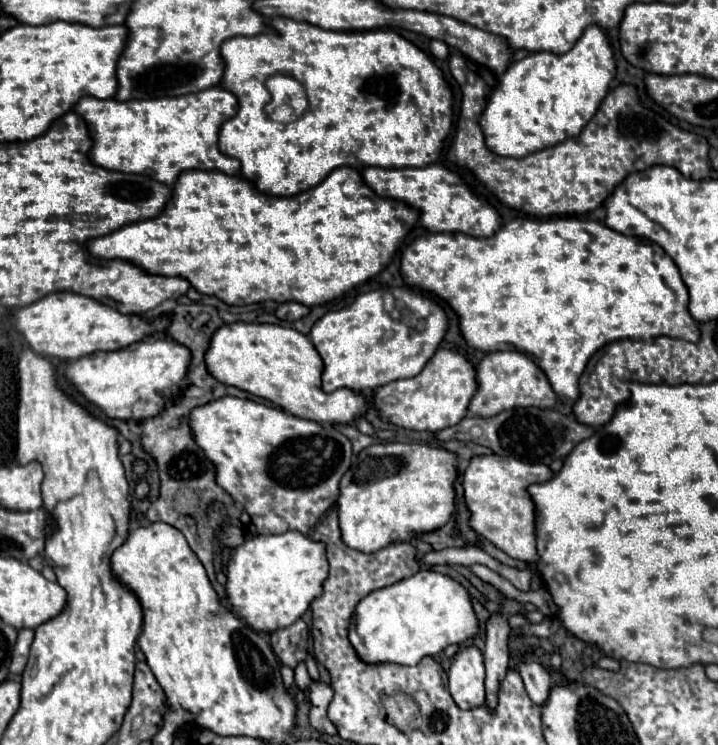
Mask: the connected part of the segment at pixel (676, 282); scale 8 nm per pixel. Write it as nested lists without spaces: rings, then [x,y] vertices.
[[[569,216],[547,218],[547,220],[515,218],[515,220],[505,222],[489,238],[473,238],[473,236],[465,236],[465,234],[423,234],[423,236],[415,238],[411,244],[407,244],[401,252],[401,278],[409,286],[417,286],[421,290],[433,292],[435,296],[443,298],[457,314],[461,336],[465,338],[465,342],[471,348],[481,350],[481,352],[491,352],[491,350],[507,350],[507,344],[511,344],[515,350],[529,354],[533,358],[533,362],[537,362],[537,366],[541,366],[541,370],[545,372],[545,376],[557,396],[571,398],[571,400],[577,400],[579,376],[583,374],[589,358],[609,342],[623,340],[623,338],[647,340],[647,338],[655,338],[655,336],[685,338],[689,342],[699,342],[699,328],[687,310],[687,302],[689,302],[687,286],[683,284],[675,262],[667,256],[667,252],[661,246],[657,246],[645,238],[633,238],[633,236],[619,234],[619,232],[607,228],[603,222],[579,220],[579,218],[569,218]]]

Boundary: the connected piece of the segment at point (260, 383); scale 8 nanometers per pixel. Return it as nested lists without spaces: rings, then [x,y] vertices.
[[[253,322],[223,324],[209,340],[205,364],[209,374],[213,374],[213,378],[219,382],[269,400],[281,410],[305,420],[351,424],[355,416],[365,412],[365,396],[355,394],[349,388],[339,388],[331,394],[321,390],[321,356],[317,354],[311,340],[295,328]]]

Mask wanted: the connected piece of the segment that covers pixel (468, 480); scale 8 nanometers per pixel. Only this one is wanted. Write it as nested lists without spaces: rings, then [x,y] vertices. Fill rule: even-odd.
[[[497,454],[473,456],[463,472],[463,502],[469,510],[469,526],[493,546],[511,558],[537,562],[535,550],[535,506],[525,492],[529,484],[547,482],[553,472],[545,464],[529,464],[517,458],[501,458]]]

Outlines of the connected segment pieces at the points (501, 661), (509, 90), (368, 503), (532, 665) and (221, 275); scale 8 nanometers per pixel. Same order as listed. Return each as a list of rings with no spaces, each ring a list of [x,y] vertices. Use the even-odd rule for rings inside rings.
[[[507,600],[503,604],[503,614],[491,616],[487,622],[487,646],[485,646],[485,706],[495,712],[497,708],[497,690],[501,686],[501,678],[507,674],[509,666],[509,652],[507,652],[507,638],[511,628],[507,626],[507,616],[519,614],[521,604],[515,600]]]
[[[599,26],[585,28],[581,38],[575,42],[575,46],[561,56],[551,52],[537,52],[523,60],[511,62],[505,74],[497,78],[497,84],[489,92],[485,110],[479,118],[479,126],[485,134],[485,144],[495,154],[501,154],[507,158],[523,158],[525,154],[545,150],[545,146],[555,146],[557,142],[565,142],[567,136],[575,138],[585,126],[585,122],[593,118],[595,110],[599,108],[601,100],[605,98],[609,90],[613,76],[615,76],[613,50],[607,42],[607,36],[603,34]]]
[[[373,444],[359,452],[339,482],[341,540],[371,554],[393,542],[409,542],[413,534],[437,530],[453,514],[457,456],[425,444]]]
[[[523,662],[523,664],[519,664],[519,674],[521,674],[523,682],[525,682],[529,698],[537,706],[543,706],[545,698],[549,698],[549,690],[551,690],[549,672],[537,662]]]
[[[349,166],[337,168],[333,170],[323,182],[319,182],[315,188],[309,188],[301,194],[289,196],[289,198],[279,198],[279,196],[267,196],[261,194],[253,188],[251,182],[239,178],[239,176],[227,176],[223,172],[203,172],[203,170],[187,170],[185,174],[179,174],[177,182],[173,184],[173,194],[169,198],[169,202],[165,204],[165,210],[157,216],[157,218],[149,218],[149,220],[141,220],[141,222],[133,222],[129,226],[123,226],[121,230],[115,230],[113,234],[101,236],[101,238],[93,238],[87,242],[87,250],[89,254],[93,254],[95,258],[101,260],[125,260],[141,270],[145,270],[147,274],[159,274],[159,276],[179,276],[185,278],[191,288],[195,288],[199,294],[207,294],[207,296],[215,296],[221,302],[229,304],[229,306],[243,306],[243,304],[257,304],[257,302],[265,302],[265,300],[273,300],[277,304],[283,302],[299,302],[305,306],[319,306],[325,302],[331,302],[333,298],[341,296],[343,292],[367,282],[369,278],[373,278],[375,274],[379,274],[393,258],[393,254],[399,250],[401,242],[405,240],[405,236],[409,234],[409,230],[413,228],[413,224],[419,220],[419,212],[409,208],[403,202],[393,202],[391,198],[381,198],[377,196],[363,180],[361,174]]]

